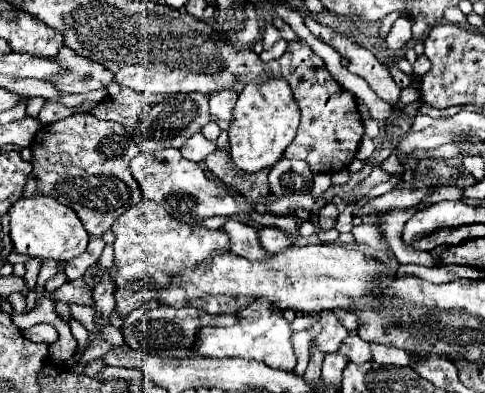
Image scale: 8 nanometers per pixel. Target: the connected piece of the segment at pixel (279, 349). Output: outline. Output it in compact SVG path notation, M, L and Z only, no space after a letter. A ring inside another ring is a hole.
M253 299L247 307L233 311L237 317L237 323L231 327L203 327L197 333L195 343L195 355L201 357L241 357L247 361L261 361L273 369L295 369L295 353L291 347L291 327L289 321L283 317L281 311L275 311L269 303L263 303L263 299Z

